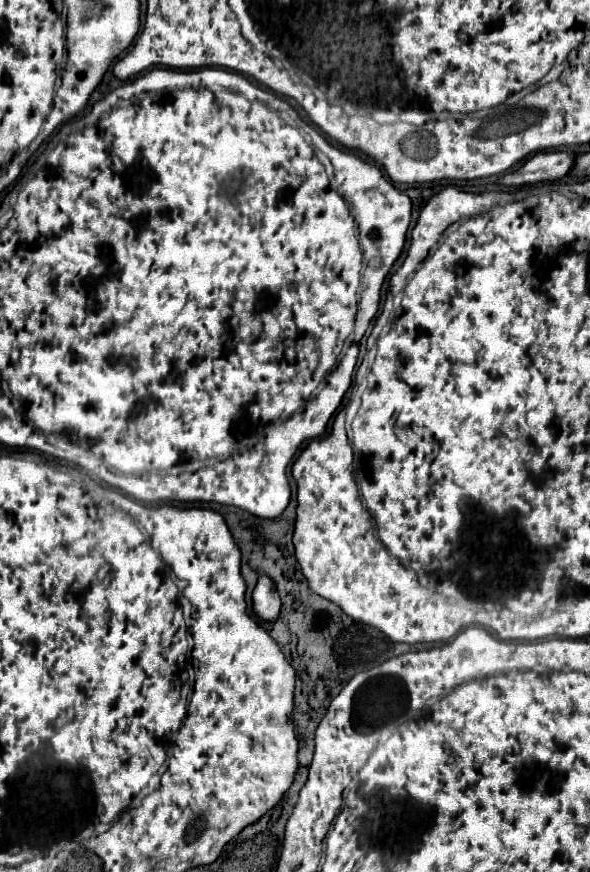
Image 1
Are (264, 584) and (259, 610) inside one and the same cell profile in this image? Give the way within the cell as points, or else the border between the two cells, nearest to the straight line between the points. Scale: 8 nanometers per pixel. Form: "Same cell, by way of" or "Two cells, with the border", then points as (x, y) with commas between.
Same cell, by way of (264, 597)

